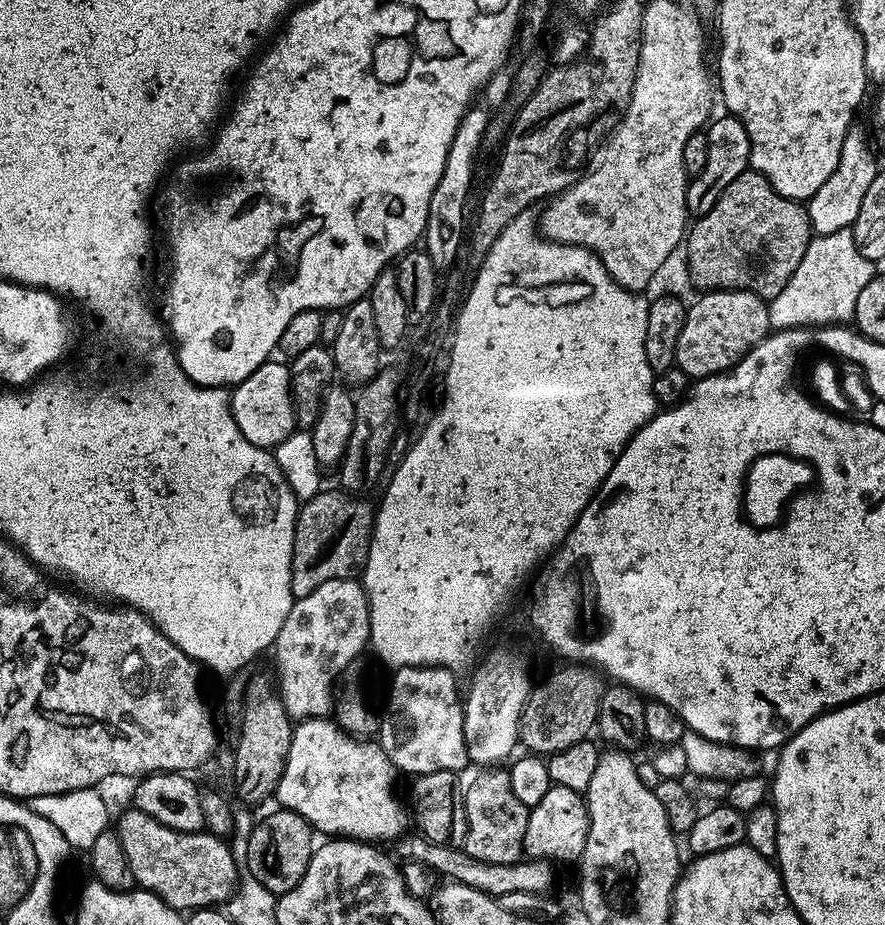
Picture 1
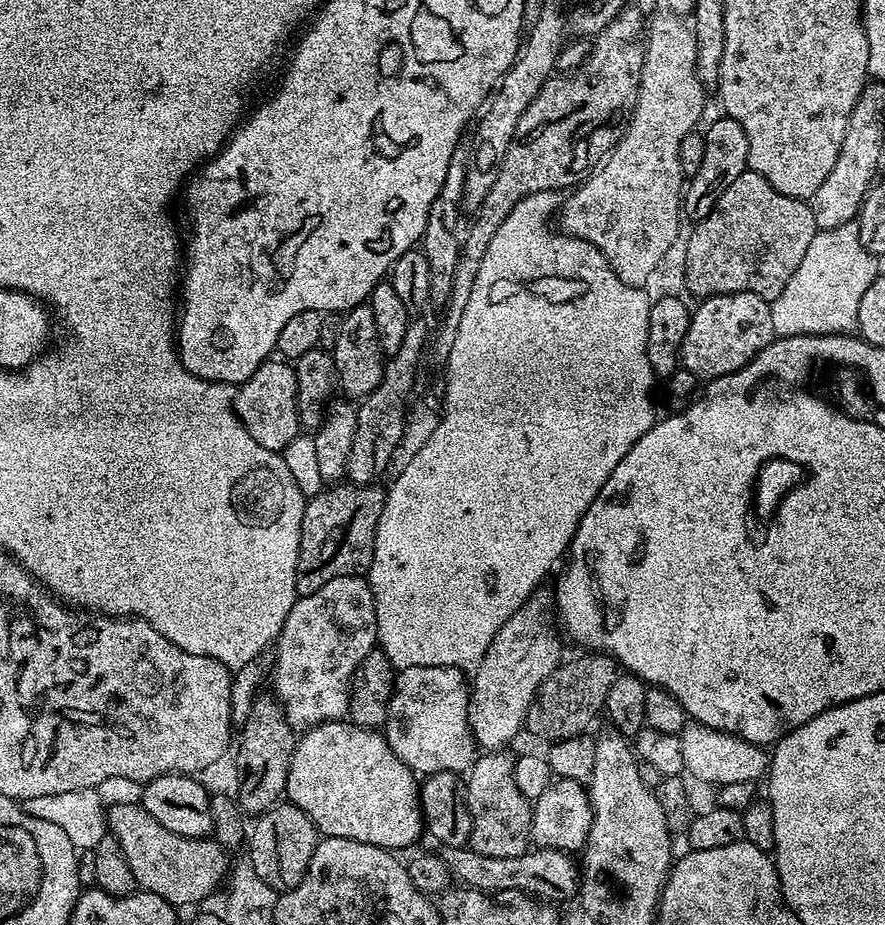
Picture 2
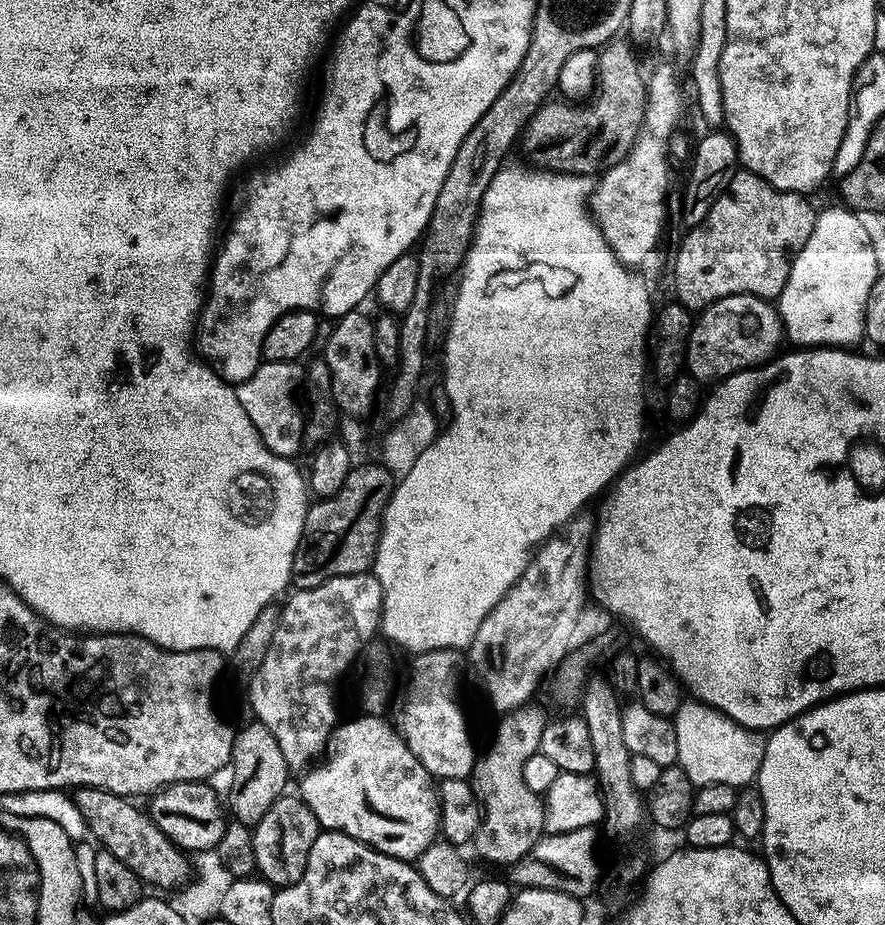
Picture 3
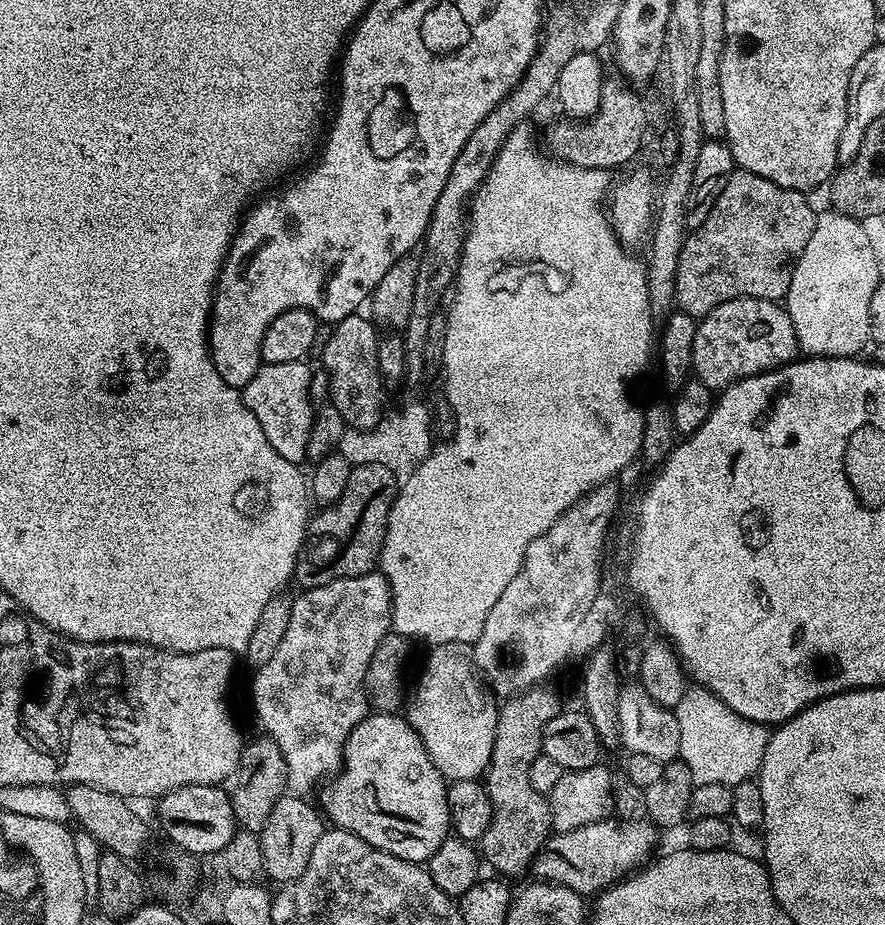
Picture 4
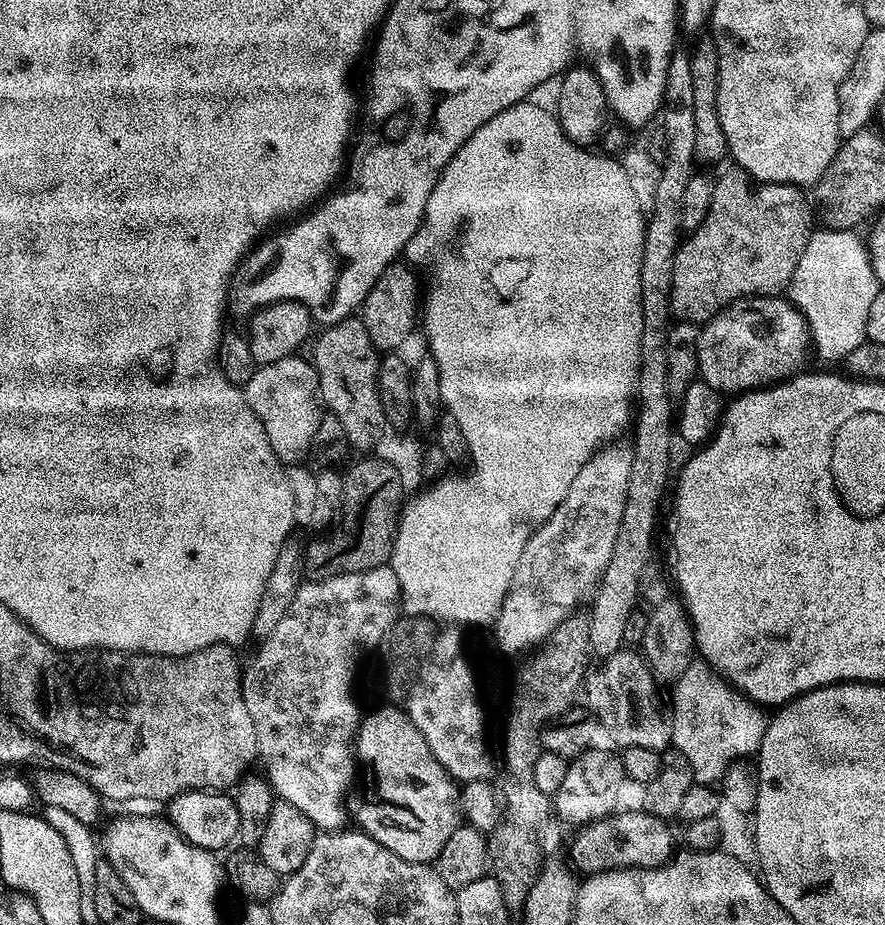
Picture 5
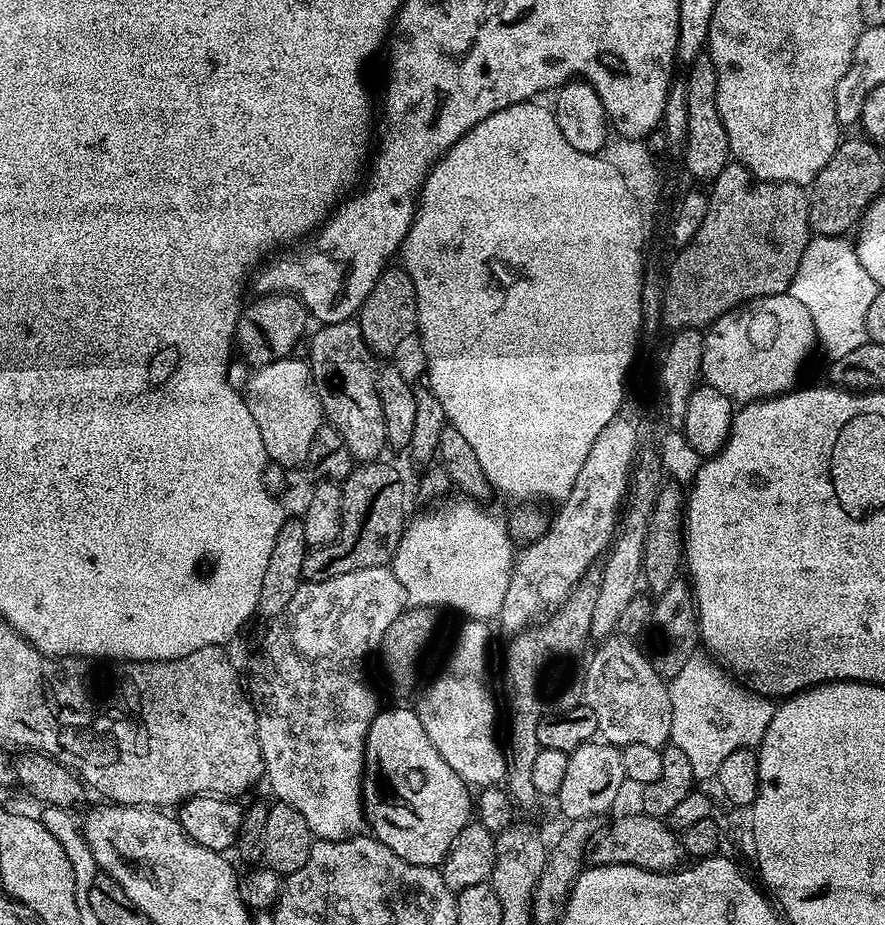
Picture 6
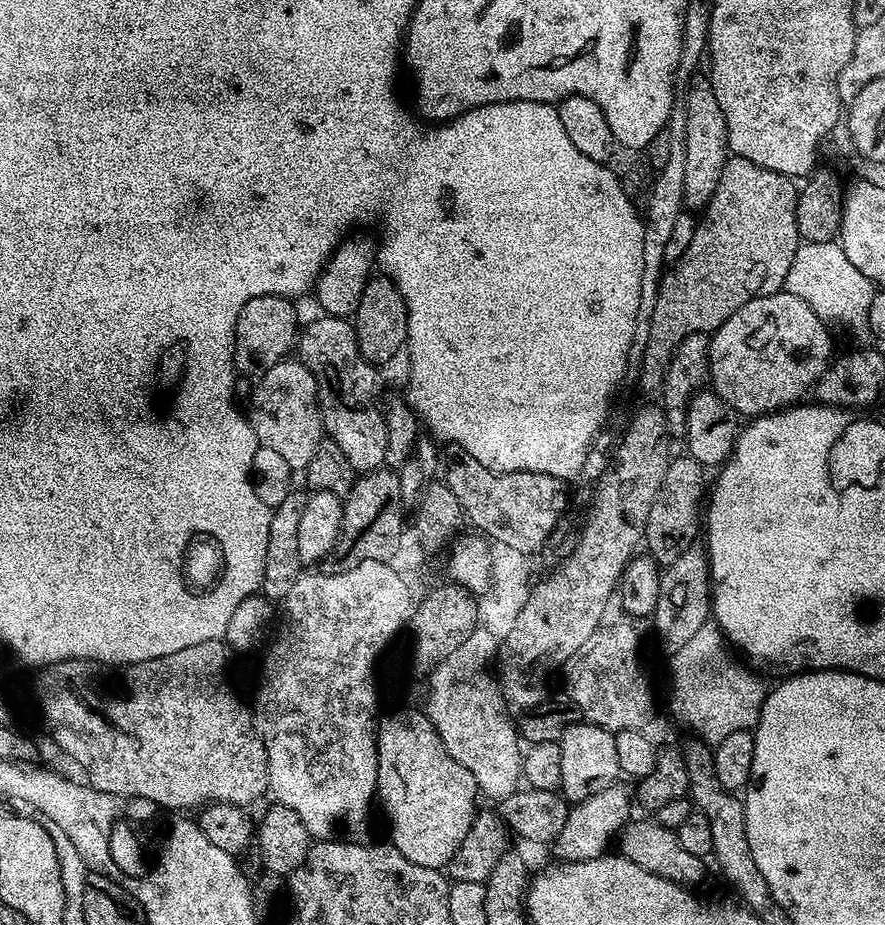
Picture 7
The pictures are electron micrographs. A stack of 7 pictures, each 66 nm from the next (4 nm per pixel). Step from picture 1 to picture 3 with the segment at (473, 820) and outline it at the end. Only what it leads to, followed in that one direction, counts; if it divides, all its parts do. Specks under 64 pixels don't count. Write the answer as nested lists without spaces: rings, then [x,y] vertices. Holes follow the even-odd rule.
[[[497,723],[494,736],[496,744],[477,755],[470,777],[481,810],[474,849],[482,859],[507,866],[518,862],[518,858],[527,854],[545,835],[541,793],[530,790],[530,786],[526,786],[522,779],[522,766],[526,766],[526,758],[530,758],[539,749],[542,732],[531,728],[529,724],[522,730],[514,730],[514,726],[502,728]]]

